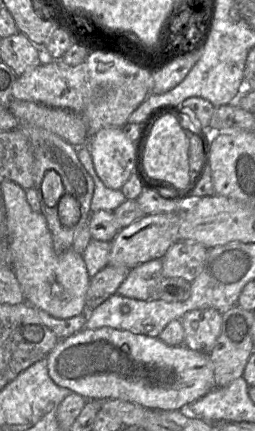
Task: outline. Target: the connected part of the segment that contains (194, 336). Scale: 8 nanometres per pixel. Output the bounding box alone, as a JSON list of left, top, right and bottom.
[181,308,222,354]

